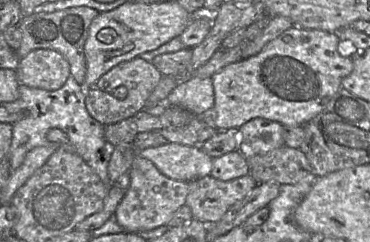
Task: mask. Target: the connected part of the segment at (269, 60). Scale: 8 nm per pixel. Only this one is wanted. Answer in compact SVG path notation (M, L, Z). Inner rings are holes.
M296 25L282 32L278 37L269 41L257 54L248 58L241 59L237 62L229 64L215 73L211 78L214 88L214 115L213 125L218 130L227 130L229 128L239 129L246 122L254 118L264 118L271 121L276 121L282 126L303 126L308 121L317 116L334 96L334 94L340 89L341 81L348 76L354 67L354 59L351 57L343 57L338 53L338 44L341 40L334 32L327 32L320 29L304 29Z

